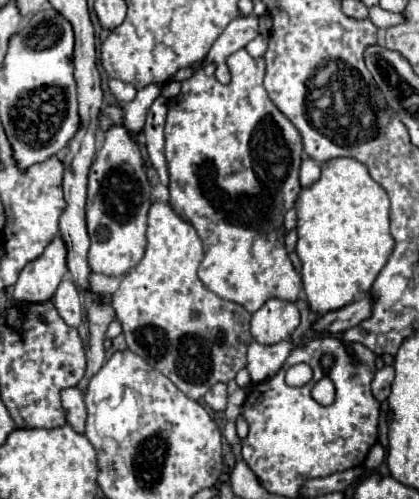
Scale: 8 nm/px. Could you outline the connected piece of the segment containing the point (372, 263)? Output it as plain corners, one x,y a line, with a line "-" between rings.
337,158
337,160
331,160
327,164
321,166
321,178
309,186
309,188
303,188
299,198
297,198
297,214
299,214
299,220
297,220
297,234
299,234
299,240
297,240
297,254
299,254
299,260
301,260
301,276
303,276
303,290
307,294
307,300
309,300
309,308
317,314
325,314
325,312
331,312
331,310
339,310
347,304
351,304
359,294
365,294
371,290
377,274
381,272
381,268
387,264
391,252
393,252
393,246
395,246
395,240
389,232
389,196
387,192
369,176
367,168
353,160
353,158

